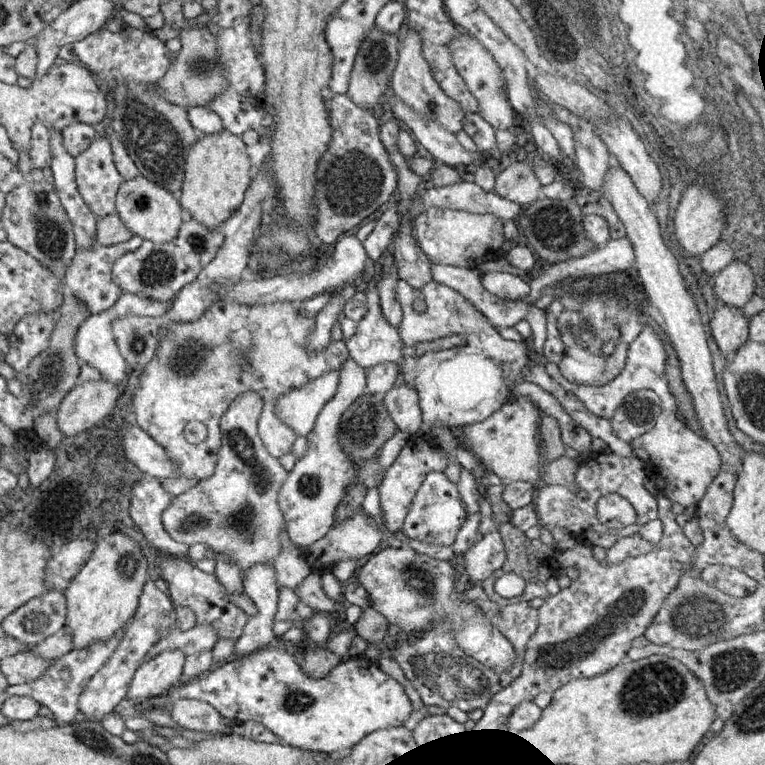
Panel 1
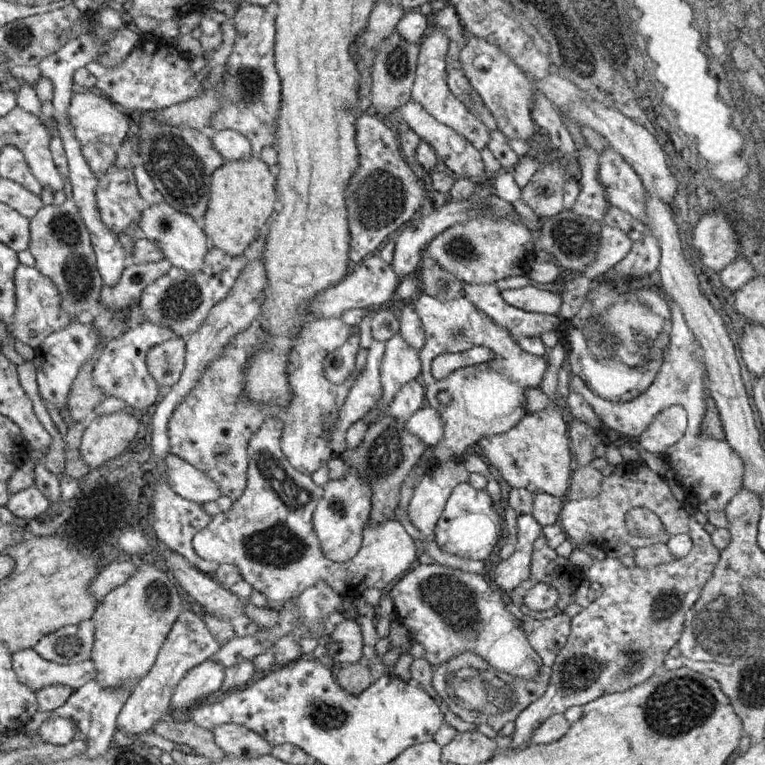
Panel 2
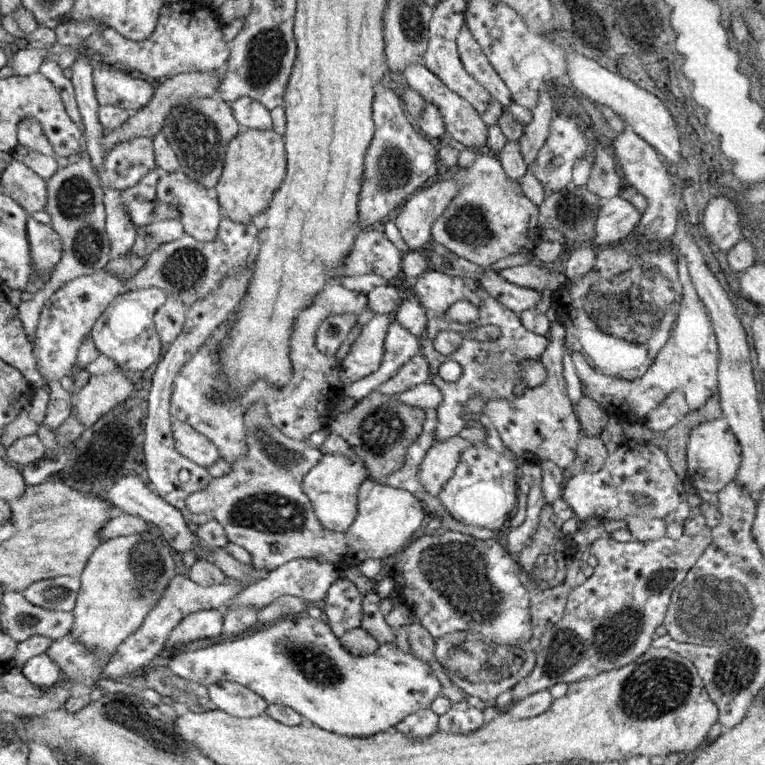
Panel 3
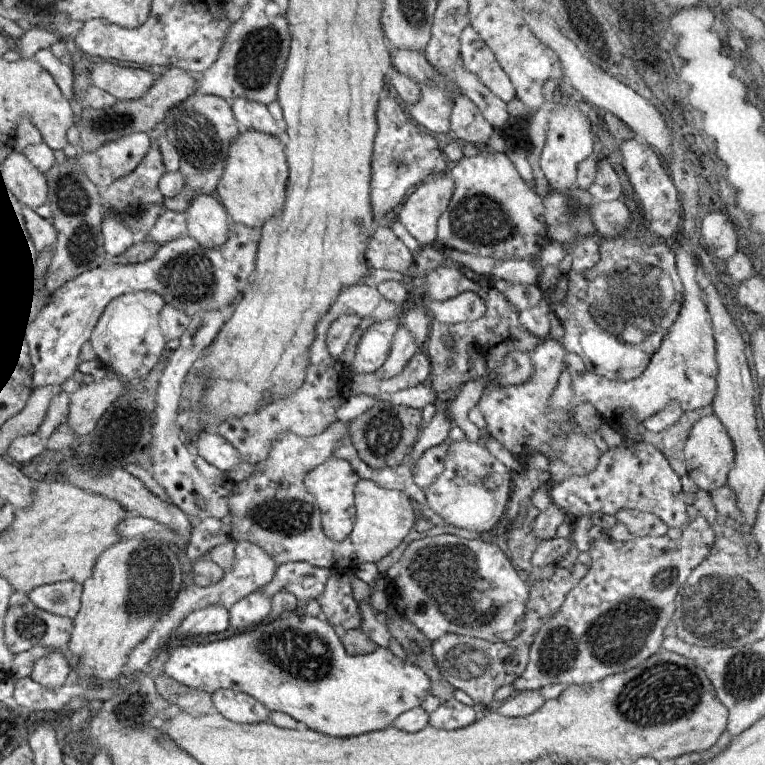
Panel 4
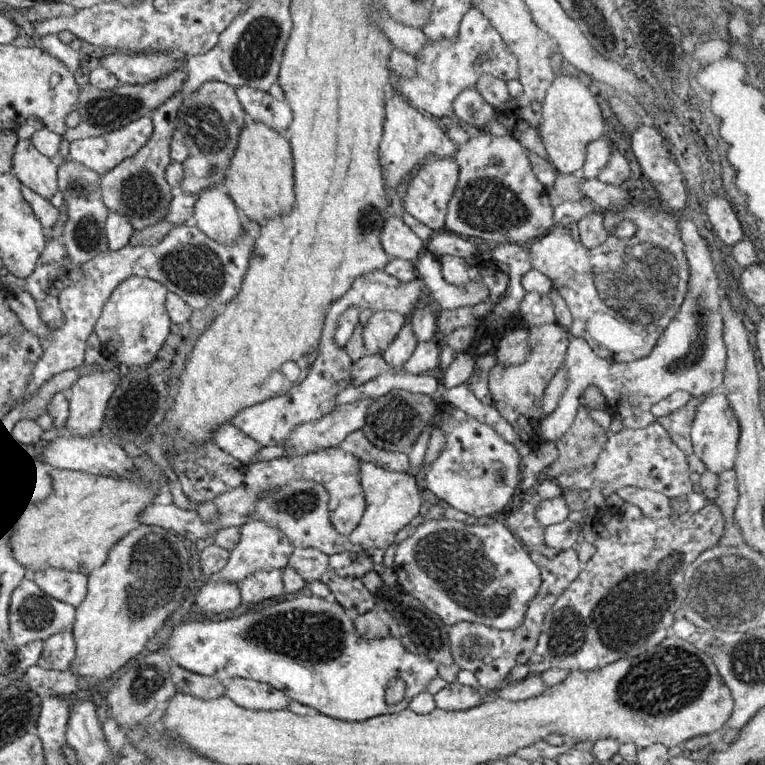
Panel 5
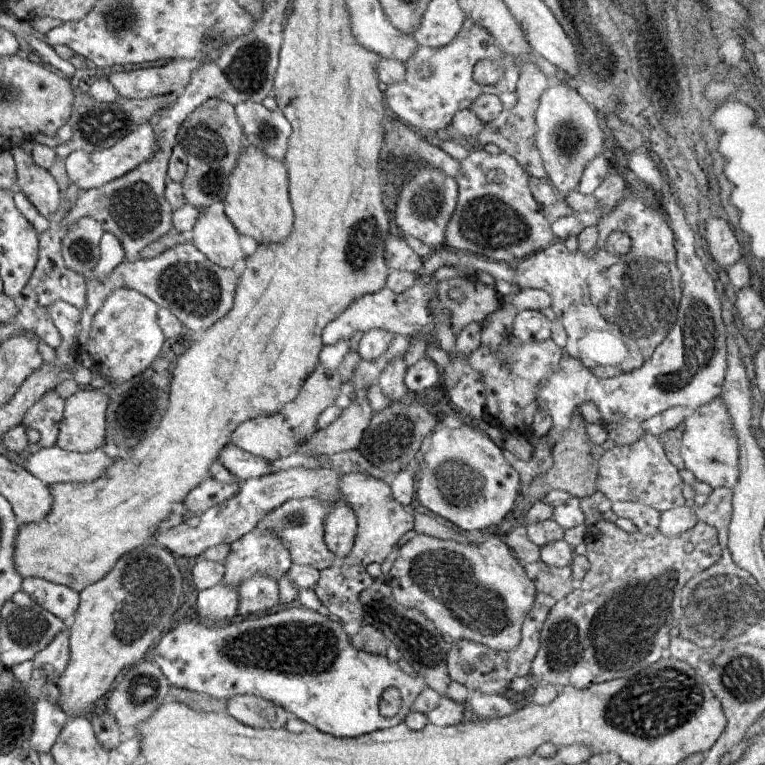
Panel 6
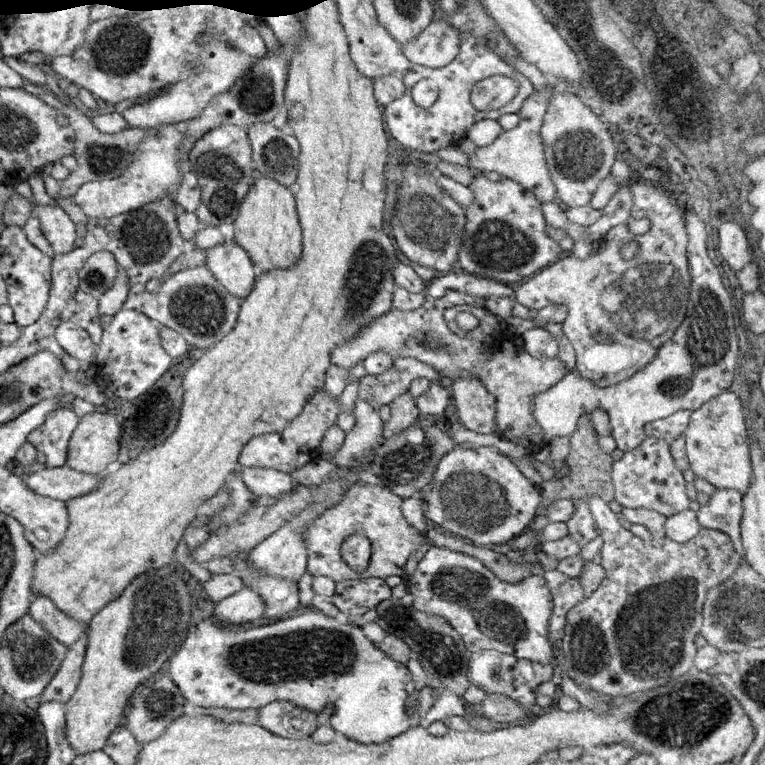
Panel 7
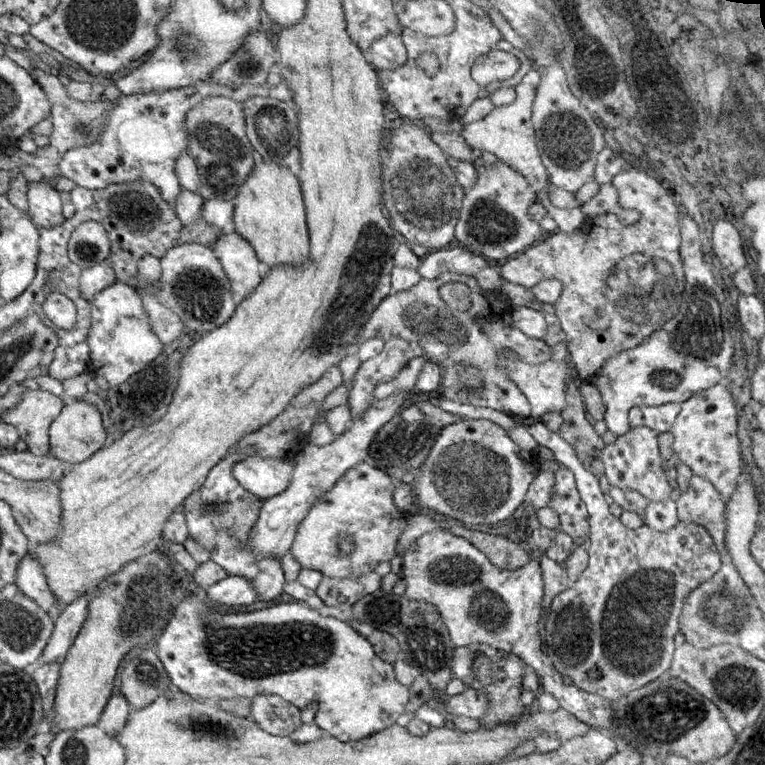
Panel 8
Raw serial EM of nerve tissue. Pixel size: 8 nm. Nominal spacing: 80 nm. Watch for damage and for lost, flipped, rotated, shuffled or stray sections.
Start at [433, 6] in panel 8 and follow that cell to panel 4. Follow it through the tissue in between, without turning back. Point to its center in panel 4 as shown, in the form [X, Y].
[451, 17]

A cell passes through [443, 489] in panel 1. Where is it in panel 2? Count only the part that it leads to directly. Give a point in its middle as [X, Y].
[469, 526]

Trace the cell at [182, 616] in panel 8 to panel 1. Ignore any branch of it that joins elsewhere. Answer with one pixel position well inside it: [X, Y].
[330, 715]

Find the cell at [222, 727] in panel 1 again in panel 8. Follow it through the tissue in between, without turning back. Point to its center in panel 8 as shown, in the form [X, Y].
[274, 715]

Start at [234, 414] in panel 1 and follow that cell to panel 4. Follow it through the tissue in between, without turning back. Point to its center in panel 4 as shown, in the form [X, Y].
[271, 509]

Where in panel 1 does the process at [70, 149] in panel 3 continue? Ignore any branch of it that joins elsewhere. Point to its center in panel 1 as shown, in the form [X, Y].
[68, 94]

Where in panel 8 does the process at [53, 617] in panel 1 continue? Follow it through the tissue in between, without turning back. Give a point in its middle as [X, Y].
[31, 582]

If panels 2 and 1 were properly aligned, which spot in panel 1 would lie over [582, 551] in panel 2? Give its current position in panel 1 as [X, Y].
[553, 537]

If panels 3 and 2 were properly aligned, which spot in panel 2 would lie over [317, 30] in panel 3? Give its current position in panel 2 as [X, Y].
[297, 64]

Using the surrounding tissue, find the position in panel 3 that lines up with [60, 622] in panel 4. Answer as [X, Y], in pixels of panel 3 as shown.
[55, 617]

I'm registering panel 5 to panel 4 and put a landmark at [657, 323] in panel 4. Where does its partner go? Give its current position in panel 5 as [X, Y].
[662, 306]

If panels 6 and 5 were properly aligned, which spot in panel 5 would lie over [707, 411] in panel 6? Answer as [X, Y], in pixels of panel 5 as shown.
[713, 394]

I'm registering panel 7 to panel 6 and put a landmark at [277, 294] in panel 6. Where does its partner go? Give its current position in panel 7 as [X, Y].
[282, 310]

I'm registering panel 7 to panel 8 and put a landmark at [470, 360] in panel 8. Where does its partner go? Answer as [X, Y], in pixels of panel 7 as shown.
[479, 386]

